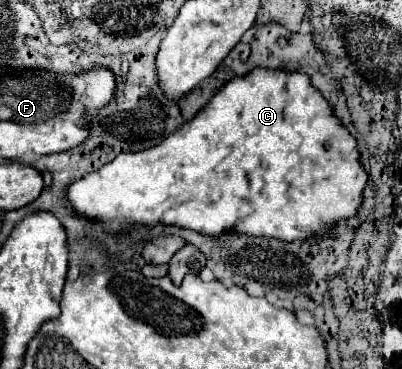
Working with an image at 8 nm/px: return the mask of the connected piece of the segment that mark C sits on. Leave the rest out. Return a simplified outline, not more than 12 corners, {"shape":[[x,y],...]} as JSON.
{"shape":[[303,72],[231,78],[63,200],[111,236],[293,242],[355,218],[355,136]]}

